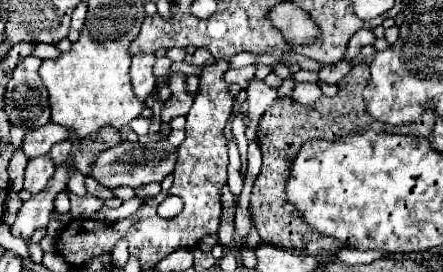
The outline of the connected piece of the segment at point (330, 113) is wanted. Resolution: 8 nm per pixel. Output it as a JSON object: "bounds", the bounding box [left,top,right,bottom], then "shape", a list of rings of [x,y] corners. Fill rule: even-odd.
{"bounds":[250,64,372,256],"shape":[[[356,64],[338,82],[338,94],[334,98],[320,98],[314,108],[306,108],[290,98],[278,98],[276,104],[272,104],[268,112],[264,112],[264,120],[260,120],[260,132],[258,132],[258,142],[262,148],[262,170],[250,194],[250,216],[252,216],[254,228],[258,230],[262,242],[278,246],[278,248],[286,248],[286,250],[314,254],[314,256],[340,248],[338,240],[320,236],[318,232],[304,228],[304,222],[296,216],[296,212],[292,212],[292,206],[286,200],[284,186],[288,180],[288,168],[296,152],[306,140],[340,138],[350,132],[366,132],[370,128],[372,118],[368,118],[368,112],[362,100],[362,88],[370,76],[368,72],[370,70],[366,64]],[[362,74],[366,74],[366,78],[362,78]]]}

